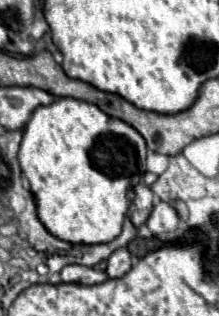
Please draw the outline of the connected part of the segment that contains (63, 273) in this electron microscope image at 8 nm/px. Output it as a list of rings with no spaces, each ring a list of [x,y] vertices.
[[[70,264],[64,266],[60,270],[60,278],[62,282],[76,282],[76,284],[100,284],[104,282],[108,276],[104,270],[96,270],[96,268],[88,268],[88,266],[80,266],[80,264]]]

